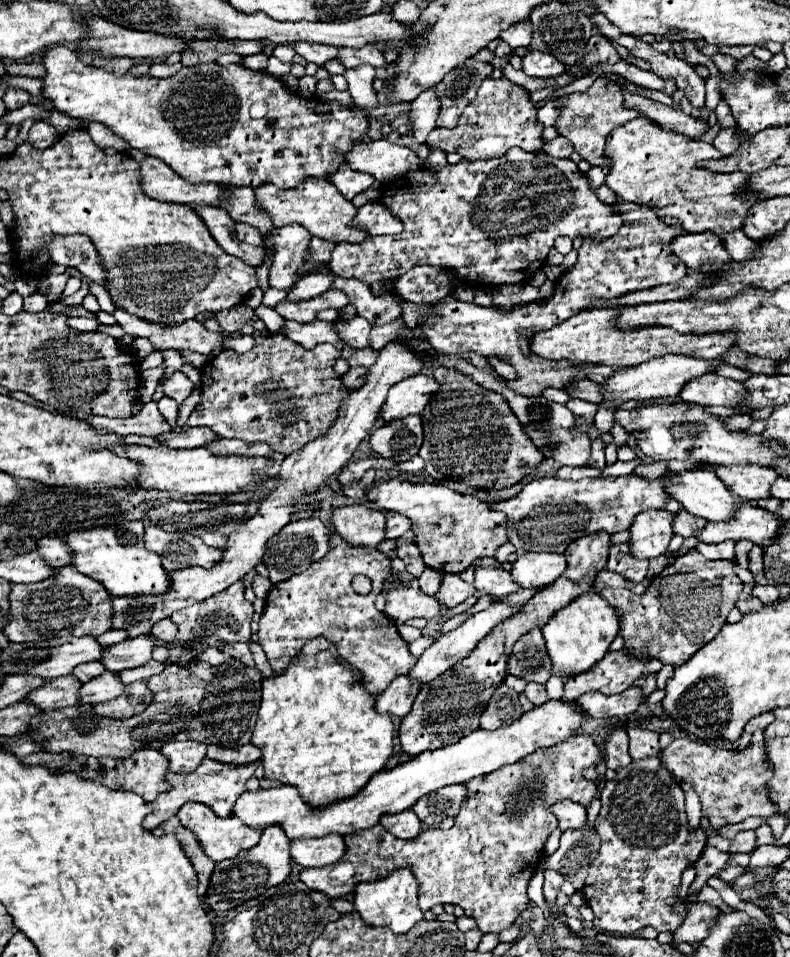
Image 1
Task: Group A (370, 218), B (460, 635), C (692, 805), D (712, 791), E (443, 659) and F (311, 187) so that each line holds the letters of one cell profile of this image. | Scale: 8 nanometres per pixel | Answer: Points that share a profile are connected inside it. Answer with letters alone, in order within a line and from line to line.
A
B E
C
D
F

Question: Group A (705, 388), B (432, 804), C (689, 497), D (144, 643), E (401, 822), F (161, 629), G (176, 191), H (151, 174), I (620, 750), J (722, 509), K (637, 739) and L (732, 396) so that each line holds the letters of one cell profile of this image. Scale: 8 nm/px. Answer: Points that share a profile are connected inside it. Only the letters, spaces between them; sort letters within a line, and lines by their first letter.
A L
B
C J
D
E
F
G H
I
K

